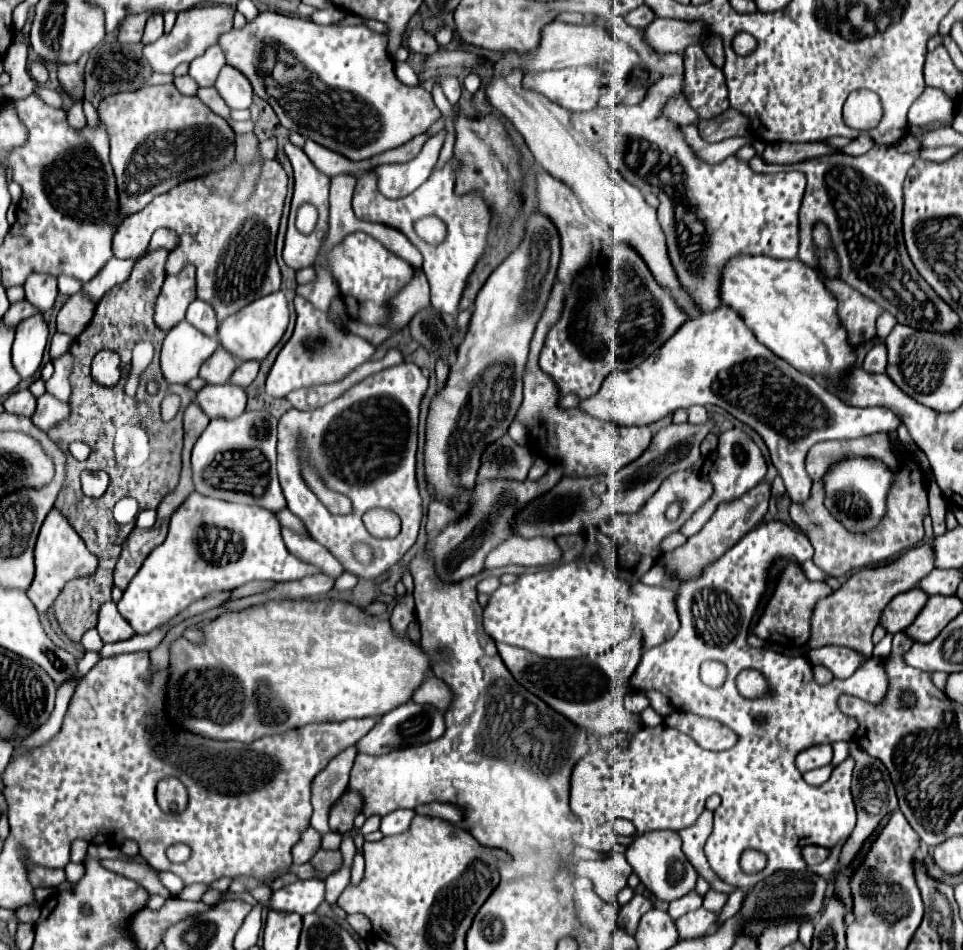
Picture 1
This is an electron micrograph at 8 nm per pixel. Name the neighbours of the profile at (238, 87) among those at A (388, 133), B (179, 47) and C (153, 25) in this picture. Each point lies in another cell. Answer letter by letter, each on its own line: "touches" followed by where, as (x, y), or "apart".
A: touches (244, 75)
B: apart
C: apart

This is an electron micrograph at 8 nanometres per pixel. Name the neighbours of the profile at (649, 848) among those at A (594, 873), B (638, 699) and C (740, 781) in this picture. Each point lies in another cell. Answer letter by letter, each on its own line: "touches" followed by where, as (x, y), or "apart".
A: touches (628, 862)
B: apart
C: touches (651, 830)

